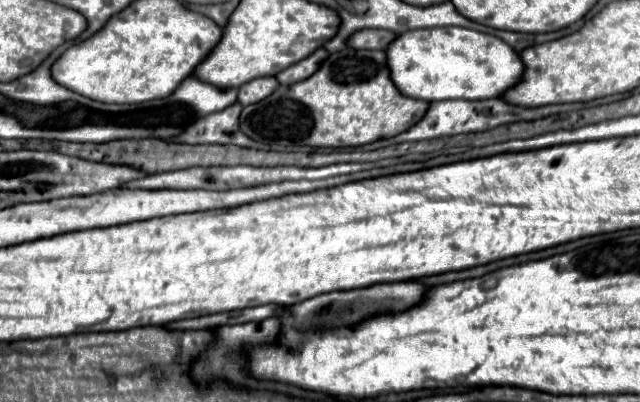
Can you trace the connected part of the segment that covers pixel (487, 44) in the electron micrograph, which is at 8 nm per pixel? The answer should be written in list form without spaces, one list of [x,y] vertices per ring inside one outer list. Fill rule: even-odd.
[[[425,28],[405,32],[385,50],[391,78],[409,98],[439,100],[489,100],[501,98],[523,78],[521,56],[501,38],[469,28]]]

